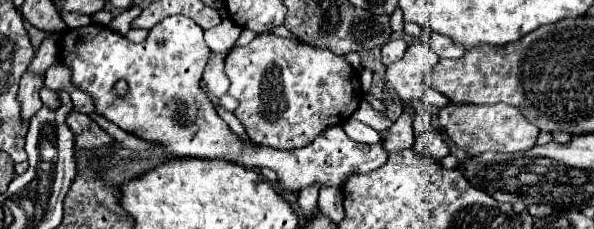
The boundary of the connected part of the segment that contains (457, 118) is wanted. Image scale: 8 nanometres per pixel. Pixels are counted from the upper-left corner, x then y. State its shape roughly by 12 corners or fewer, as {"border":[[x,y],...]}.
{"border":[[447,104],[439,128],[469,158],[525,152],[539,130],[507,104]]}

